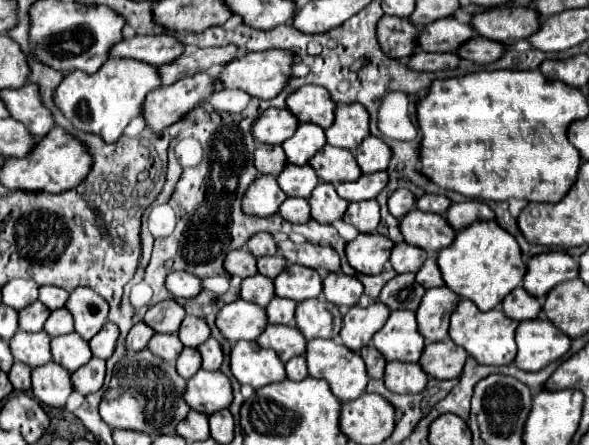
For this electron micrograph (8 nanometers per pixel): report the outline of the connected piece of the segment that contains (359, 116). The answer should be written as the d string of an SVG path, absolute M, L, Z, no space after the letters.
M363 104L339 106L335 110L335 124L325 130L327 144L355 150L363 138L369 136L369 112Z

